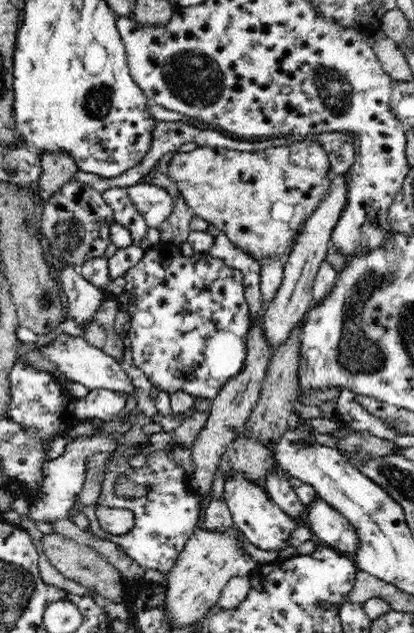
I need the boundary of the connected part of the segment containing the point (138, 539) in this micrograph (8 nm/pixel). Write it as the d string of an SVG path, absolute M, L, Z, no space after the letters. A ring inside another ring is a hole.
M175 443L169 451L156 450L153 452L144 468L133 469L130 467L128 459L133 455L124 456L124 458L112 462L112 468L106 470L102 494L99 495L95 504L82 508L82 513L89 520L89 529L86 528L86 531L120 544L124 548L124 552L146 570L158 570L164 574L168 574L172 570L180 552L184 550L188 538L194 534L197 528L200 528L202 512L207 502L204 498L200 498L195 490L191 489L188 473L178 465L178 462L175 462L174 454L171 452L176 446L179 444ZM122 474L129 476L136 484L148 486L148 492L138 498L118 497L114 493L114 484L116 484L116 478ZM96 506L131 510L135 516L135 526L126 534L121 535L112 534L102 529L98 515L96 515Z

